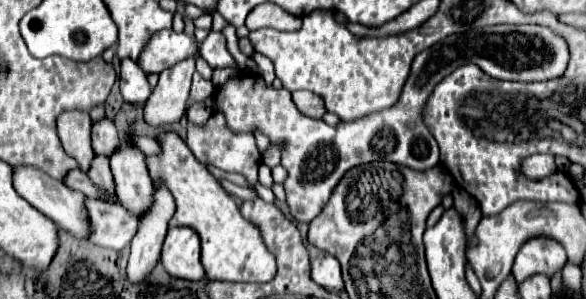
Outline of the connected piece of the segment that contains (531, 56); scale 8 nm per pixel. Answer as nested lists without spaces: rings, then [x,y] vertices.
[[[490,25],[490,27],[482,27],[478,29],[470,29],[466,33],[460,35],[450,35],[444,43],[434,45],[430,49],[426,49],[424,53],[420,53],[414,59],[414,67],[402,87],[402,97],[398,99],[396,105],[364,115],[362,119],[354,119],[350,123],[338,123],[336,127],[326,125],[320,119],[310,119],[298,113],[290,93],[286,89],[274,89],[274,87],[266,87],[262,77],[246,77],[246,75],[238,75],[236,79],[232,79],[230,83],[226,83],[224,87],[218,89],[216,99],[218,99],[218,109],[222,109],[222,113],[226,115],[228,127],[232,131],[238,133],[254,133],[256,129],[260,129],[264,135],[270,137],[272,143],[282,143],[282,167],[288,171],[288,177],[284,181],[284,191],[286,191],[286,203],[290,207],[290,213],[296,221],[302,223],[310,223],[314,217],[318,217],[322,213],[322,209],[326,207],[334,187],[338,185],[338,181],[346,175],[348,169],[362,165],[362,163],[370,163],[370,161],[394,161],[398,165],[406,165],[406,167],[414,167],[418,171],[430,169],[438,165],[438,143],[432,137],[430,129],[424,125],[424,107],[428,103],[428,97],[432,95],[434,87],[446,77],[450,75],[456,67],[464,65],[464,63],[474,63],[478,65],[486,75],[500,79],[500,81],[520,81],[520,83],[536,83],[536,81],[550,81],[550,79],[558,79],[564,75],[566,67],[570,61],[570,51],[568,45],[564,41],[564,37],[560,37],[558,33],[554,33],[550,27],[542,27],[542,25]]]

